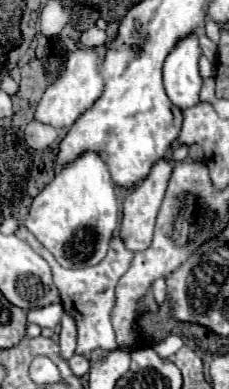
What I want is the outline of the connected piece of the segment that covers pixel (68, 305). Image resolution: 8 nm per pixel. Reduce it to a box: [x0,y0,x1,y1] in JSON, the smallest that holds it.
[17,228,133,360]

